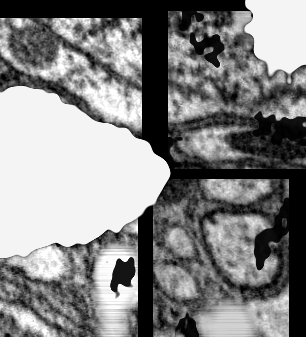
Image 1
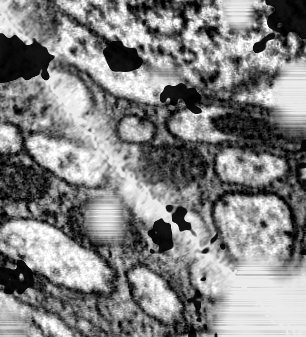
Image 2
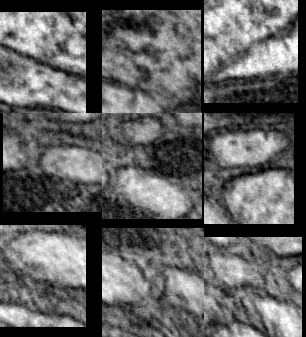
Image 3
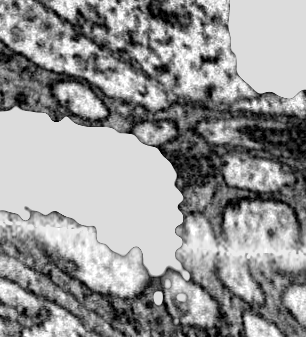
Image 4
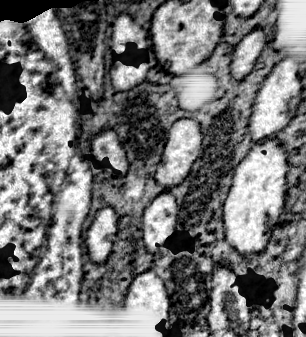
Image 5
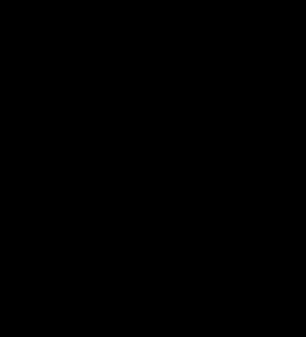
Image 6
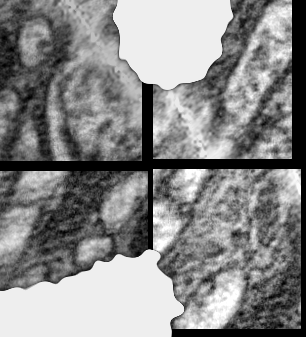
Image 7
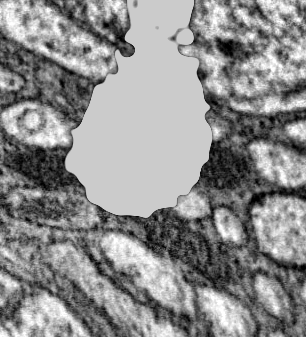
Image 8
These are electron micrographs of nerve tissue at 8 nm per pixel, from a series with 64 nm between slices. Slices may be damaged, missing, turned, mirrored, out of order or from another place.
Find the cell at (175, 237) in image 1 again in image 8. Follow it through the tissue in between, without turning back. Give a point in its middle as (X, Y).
(230, 227)

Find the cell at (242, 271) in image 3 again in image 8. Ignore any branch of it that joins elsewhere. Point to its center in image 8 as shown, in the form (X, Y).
(269, 291)

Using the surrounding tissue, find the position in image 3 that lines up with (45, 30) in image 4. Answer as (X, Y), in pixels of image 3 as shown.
(10, 70)

